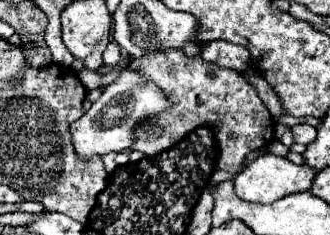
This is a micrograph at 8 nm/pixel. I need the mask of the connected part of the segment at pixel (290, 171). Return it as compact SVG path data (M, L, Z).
M264 154L250 162L236 178L234 178L234 190L242 200L248 202L260 202L260 204L270 204L274 200L284 198L286 194L292 192L306 192L310 190L314 180L314 170L310 166L296 166L288 158L280 158L274 154Z

